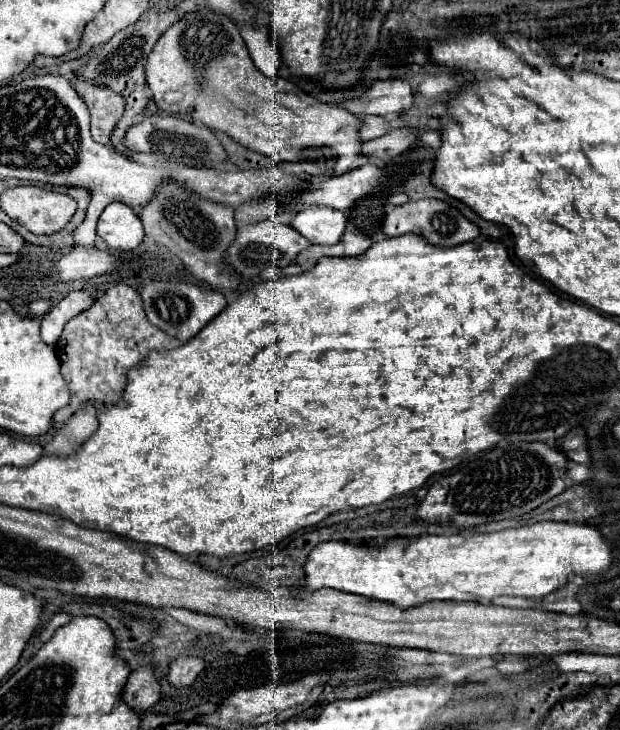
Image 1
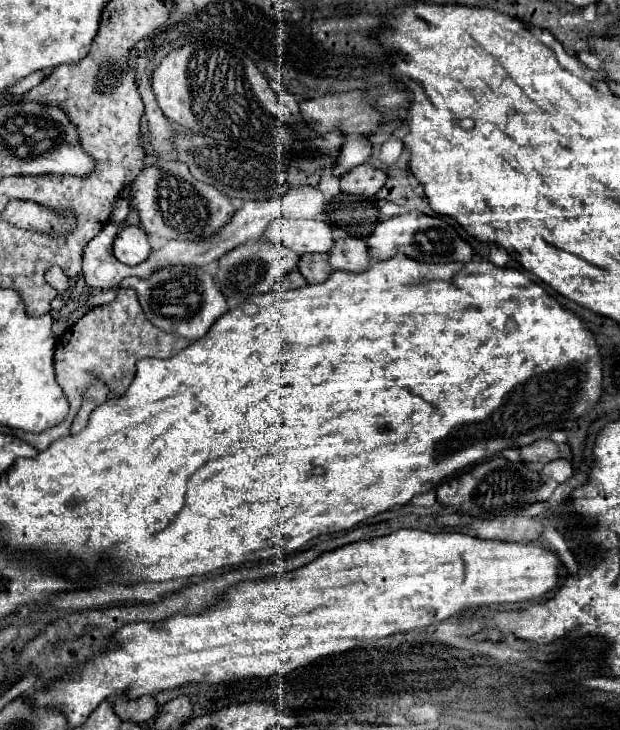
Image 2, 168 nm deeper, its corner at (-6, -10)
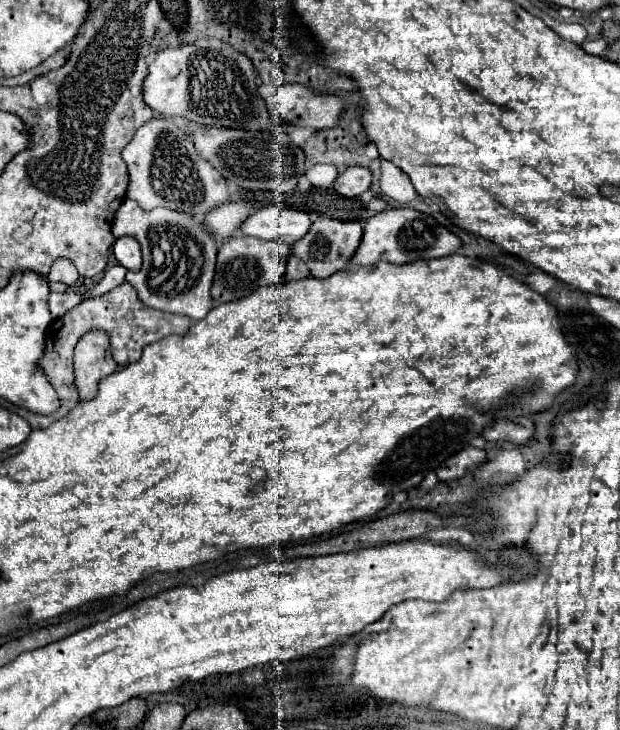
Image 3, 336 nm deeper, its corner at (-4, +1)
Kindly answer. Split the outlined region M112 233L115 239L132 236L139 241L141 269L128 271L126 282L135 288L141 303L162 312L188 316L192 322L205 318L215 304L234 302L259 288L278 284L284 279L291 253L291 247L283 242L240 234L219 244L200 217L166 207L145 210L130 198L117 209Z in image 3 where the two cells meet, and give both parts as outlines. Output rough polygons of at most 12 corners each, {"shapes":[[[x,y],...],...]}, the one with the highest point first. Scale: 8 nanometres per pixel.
{"shapes":[[[126,198],[115,239],[139,241],[142,304],[205,318],[219,243],[200,217]],[[236,235],[219,244],[216,305],[284,279],[291,247]]]}

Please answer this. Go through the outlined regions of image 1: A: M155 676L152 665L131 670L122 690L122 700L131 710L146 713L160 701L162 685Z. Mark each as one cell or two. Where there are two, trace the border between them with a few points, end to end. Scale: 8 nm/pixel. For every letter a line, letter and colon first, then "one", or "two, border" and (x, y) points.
A: one

